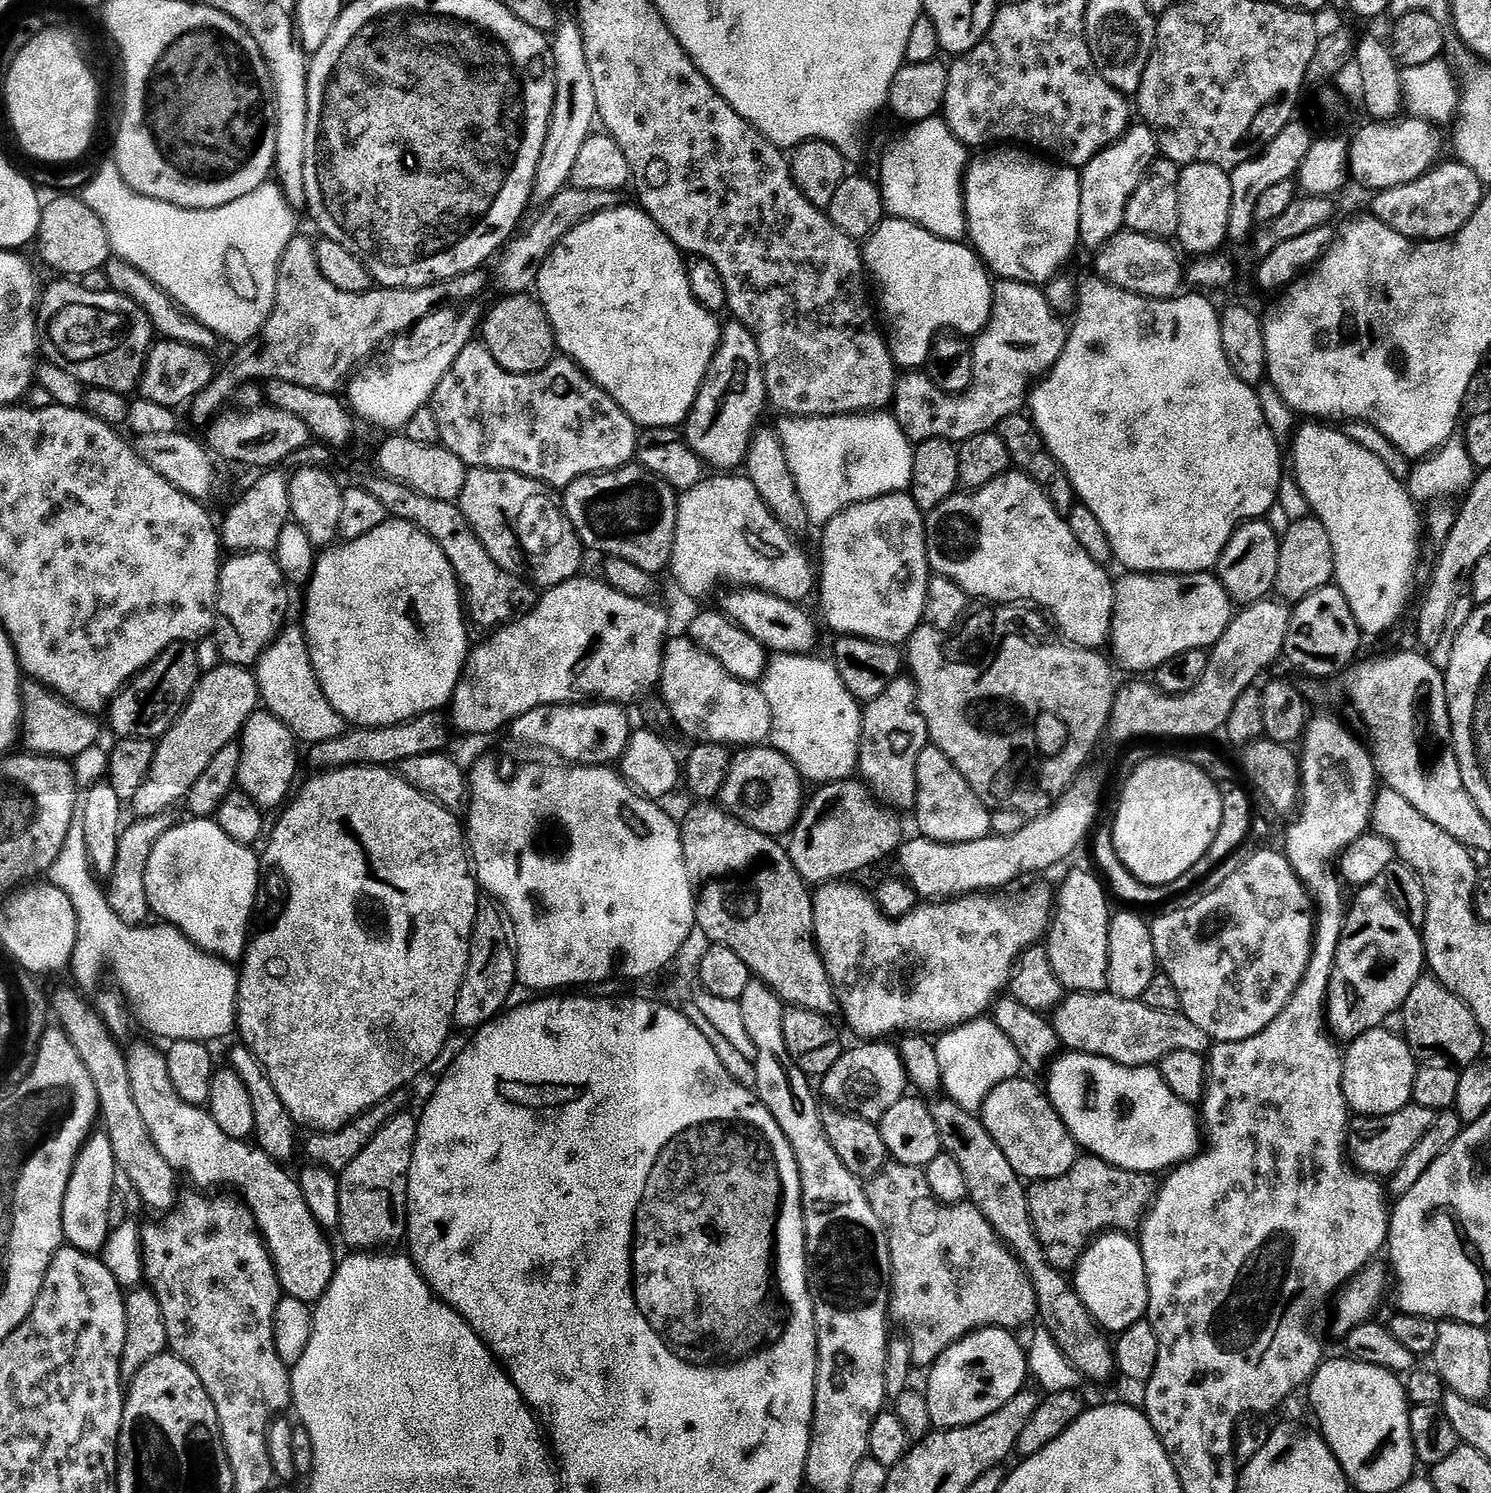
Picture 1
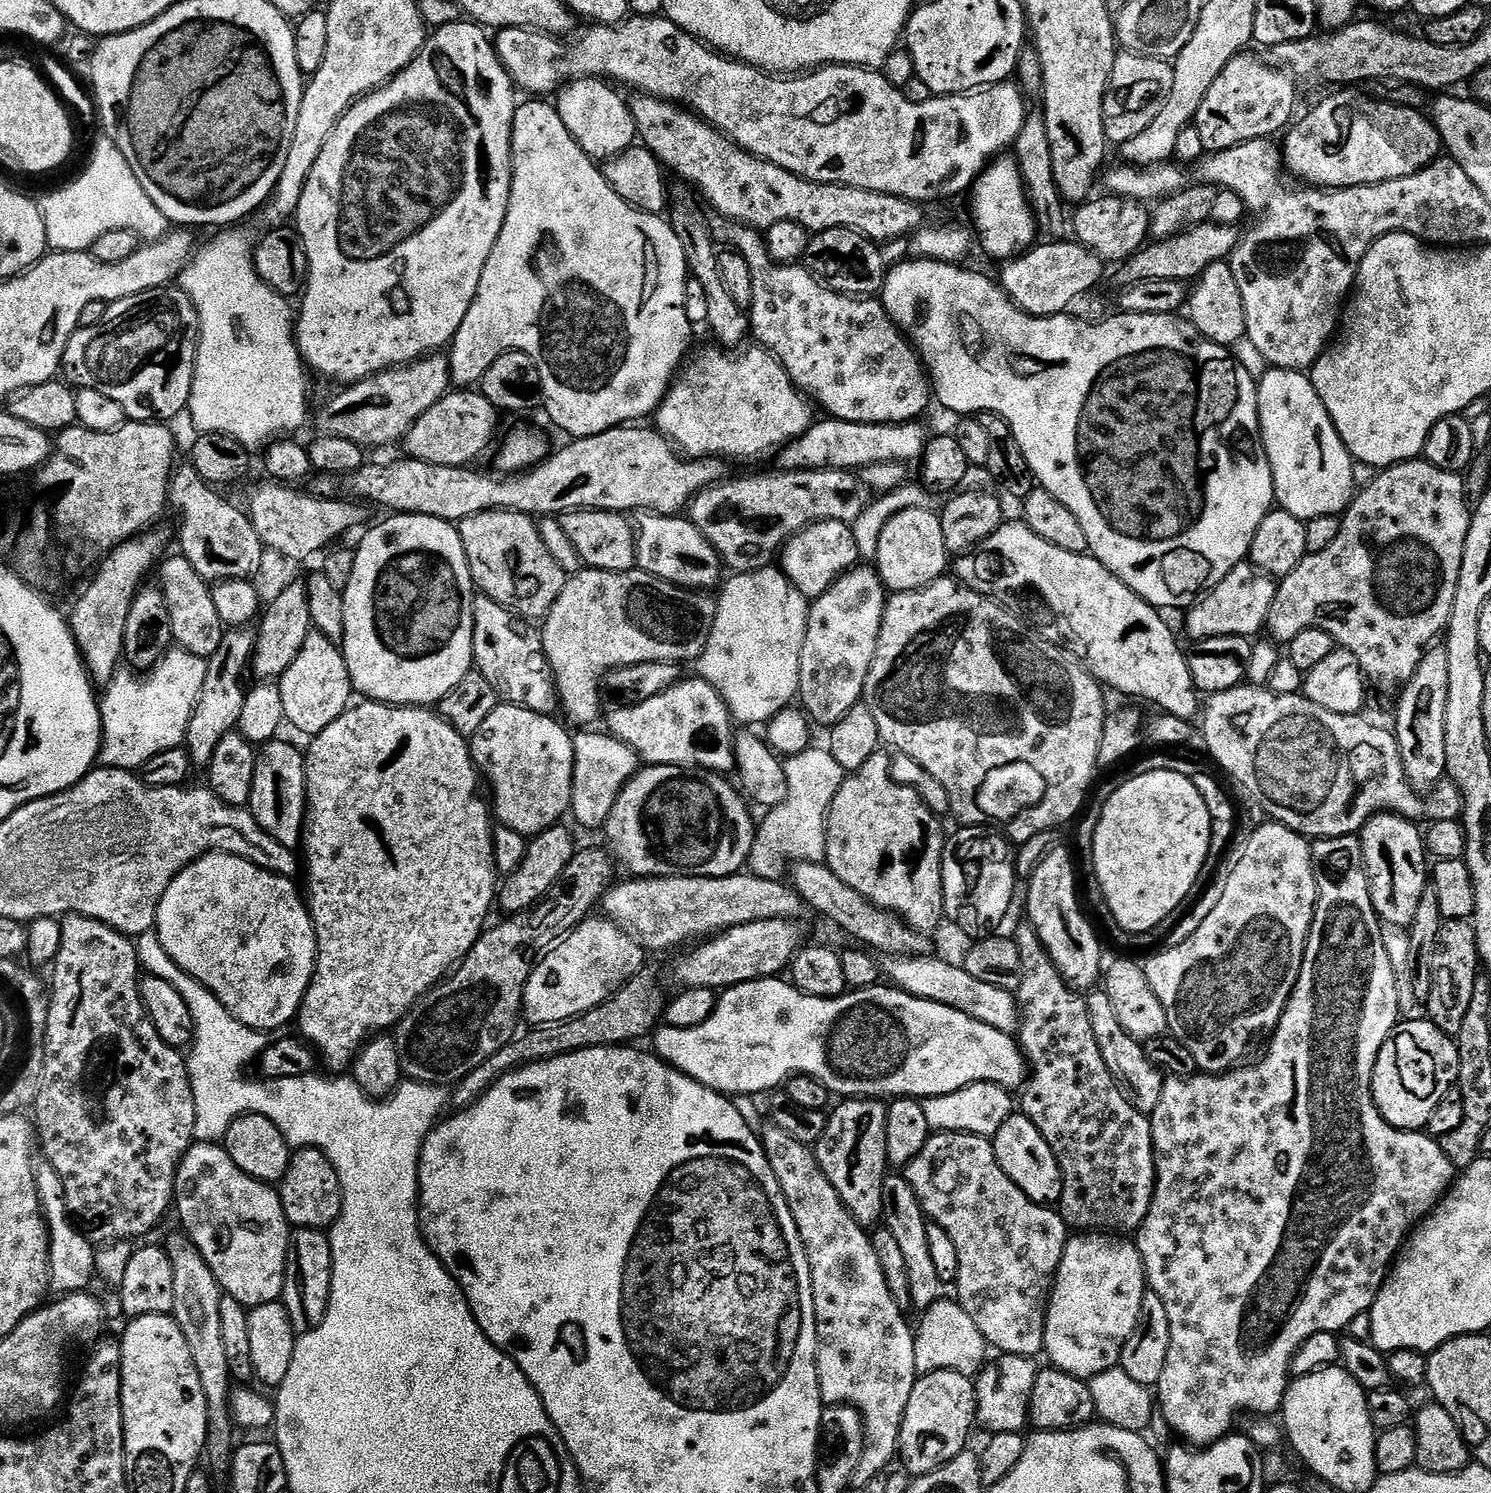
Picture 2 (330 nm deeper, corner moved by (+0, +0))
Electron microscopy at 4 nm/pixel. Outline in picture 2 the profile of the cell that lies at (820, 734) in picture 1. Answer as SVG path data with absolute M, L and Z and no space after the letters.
M776 566L759 568L756 572L737 572L729 577L728 585L726 580L719 589L721 592L716 600L714 626L710 630L704 653L698 661L698 676L710 686L714 686L714 690L718 690L737 725L764 726L783 708L789 707L800 691L798 666L802 642L806 638L810 602Z

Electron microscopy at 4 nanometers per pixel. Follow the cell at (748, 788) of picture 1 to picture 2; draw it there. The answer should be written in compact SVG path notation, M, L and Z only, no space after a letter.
M654 764L641 767L621 790L602 829L603 835L608 835L607 847L615 863L623 871L625 868L629 872L627 875L632 878L715 877L739 873L747 865L748 856L755 844L758 824L756 820L752 821L753 809L749 801L738 791L737 785L727 784L724 780L727 779L715 772L689 770L678 766Z

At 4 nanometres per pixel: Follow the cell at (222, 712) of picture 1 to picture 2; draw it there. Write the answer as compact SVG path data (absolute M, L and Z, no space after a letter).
M303 583L286 585L269 604L267 601L259 624L260 628L255 629L256 649L252 651L250 672L253 677L257 676L257 681L276 682L286 674L286 670L290 670L290 666L294 666L294 658L298 658L306 638L314 630L307 587Z

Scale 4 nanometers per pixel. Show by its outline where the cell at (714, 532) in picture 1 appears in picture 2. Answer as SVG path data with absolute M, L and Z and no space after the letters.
M818 522L804 528L797 536L784 545L778 564L789 582L799 590L809 602L818 599L840 576L845 576L860 560L860 544L853 529L842 522Z

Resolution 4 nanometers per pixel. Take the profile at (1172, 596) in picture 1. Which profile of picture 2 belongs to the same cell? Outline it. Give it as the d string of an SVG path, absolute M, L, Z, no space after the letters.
M1245 562L1234 566L1218 586L1214 586L1212 591L1201 596L1191 608L1187 609L1188 616L1188 636L1189 641L1209 640L1219 636L1246 636L1249 638L1259 637L1265 631L1270 614L1270 606L1274 606L1274 594L1276 593L1277 581L1266 575L1262 570L1258 570L1252 563Z

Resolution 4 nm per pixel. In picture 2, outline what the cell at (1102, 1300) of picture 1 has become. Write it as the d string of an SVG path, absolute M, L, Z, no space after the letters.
M1116 1234L1073 1235L1064 1248L1056 1282L1052 1285L1052 1297L1048 1299L1044 1352L1052 1359L1049 1360L1051 1367L1086 1381L1117 1367L1122 1350L1138 1322L1145 1291L1144 1263L1131 1239Z

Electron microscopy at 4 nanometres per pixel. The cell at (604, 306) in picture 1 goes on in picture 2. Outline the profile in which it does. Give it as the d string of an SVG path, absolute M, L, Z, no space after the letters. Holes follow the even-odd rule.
M528 98L525 104L523 101L517 107L514 114L512 193L506 222L502 226L502 234L483 268L478 294L472 300L470 310L450 345L448 352L449 379L455 387L473 387L484 379L486 370L502 354L520 352L533 358L534 364L538 366L540 391L543 396L542 408L548 411L549 418L568 435L568 438L597 436L611 428L643 421L640 420L643 416L651 417L660 407L665 394L677 379L678 373L689 355L688 347L692 344L692 332L694 332L694 326L686 314L686 286L689 279L686 254L682 250L682 242L678 242L678 234L674 234L671 223L663 215L639 212L622 198L618 198L618 194L614 194L614 190L606 182L597 161L585 154L582 146L578 146L578 142L574 142L570 130L566 130L566 122L562 122L555 103L544 98ZM624 383L628 383L628 388L620 388L620 384Z

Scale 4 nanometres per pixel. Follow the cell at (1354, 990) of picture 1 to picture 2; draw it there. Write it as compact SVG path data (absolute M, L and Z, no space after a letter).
M1381 814L1373 816L1358 833L1376 915L1385 925L1393 924L1401 930L1411 925L1414 910L1418 910L1418 902L1430 882L1430 864L1424 861L1425 837L1416 828L1419 827L1403 816Z

